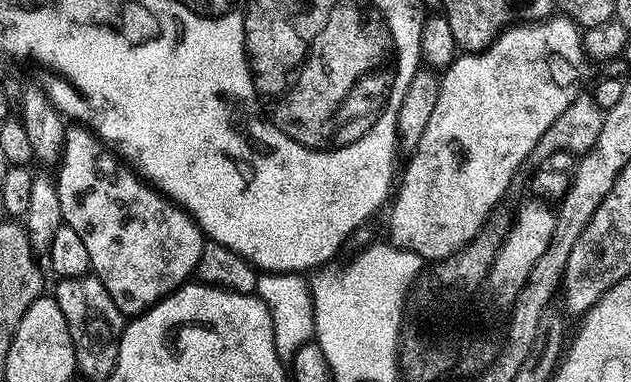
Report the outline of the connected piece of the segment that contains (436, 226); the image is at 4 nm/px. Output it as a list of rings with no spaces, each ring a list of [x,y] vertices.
[[[549,16],[539,20],[524,20],[521,26],[515,26],[515,24],[509,25],[507,28],[501,30],[496,35],[496,38],[493,39],[491,45],[485,47],[484,50],[464,52],[457,56],[443,71],[440,80],[440,91],[438,92],[438,105],[434,107],[434,113],[431,114],[430,121],[426,123],[426,130],[422,132],[422,138],[418,140],[416,149],[411,151],[409,158],[412,159],[409,160],[408,167],[405,170],[403,167],[396,193],[391,203],[391,206],[393,206],[388,224],[390,228],[390,236],[388,238],[391,245],[400,249],[422,250],[425,259],[441,259],[443,251],[443,212],[464,210],[466,202],[470,202],[470,204],[474,204],[474,202],[478,202],[478,204],[495,204],[499,207],[503,203],[504,193],[512,186],[512,177],[515,176],[516,169],[528,157],[530,159],[533,157],[538,140],[542,140],[546,128],[550,128],[550,124],[554,124],[554,120],[558,120],[558,116],[562,116],[562,112],[566,112],[566,108],[575,98],[585,93],[586,86],[584,86],[584,81],[588,78],[588,64],[590,64],[590,57],[584,51],[584,36],[581,27],[577,26],[572,19],[563,16]]]

